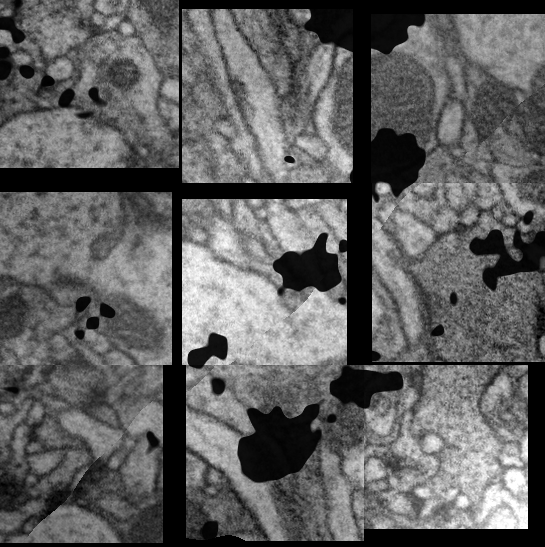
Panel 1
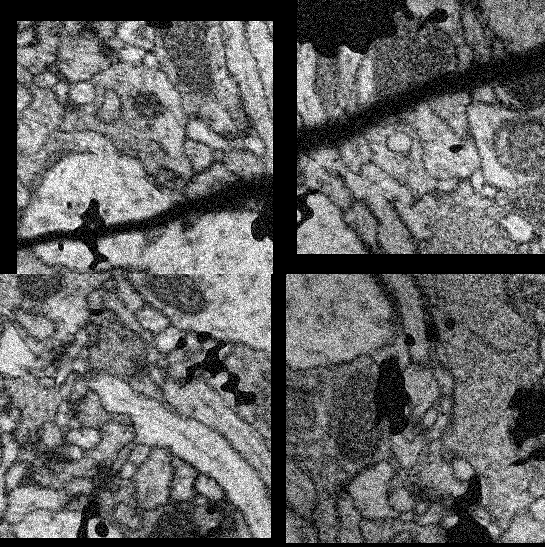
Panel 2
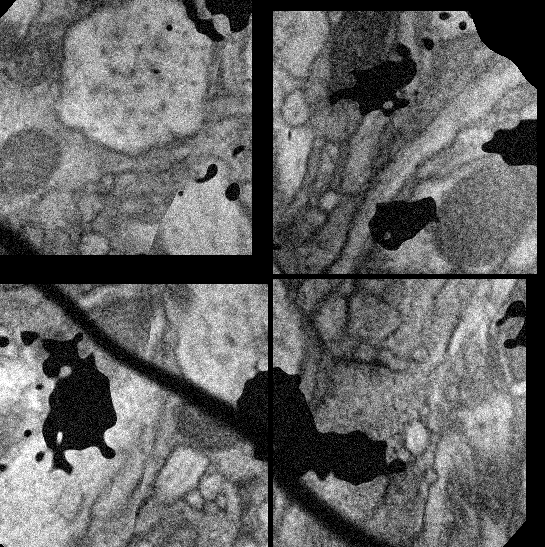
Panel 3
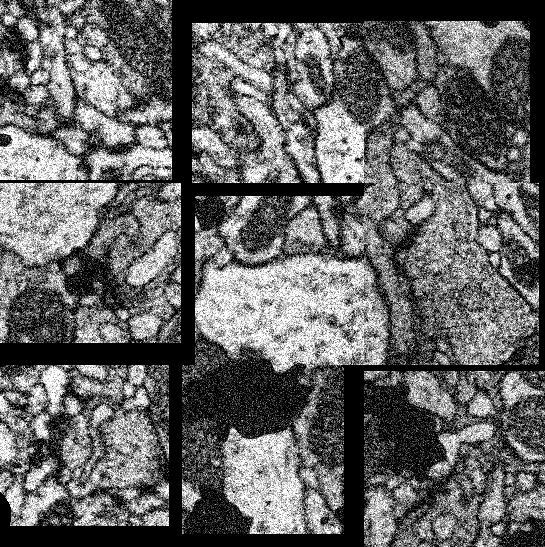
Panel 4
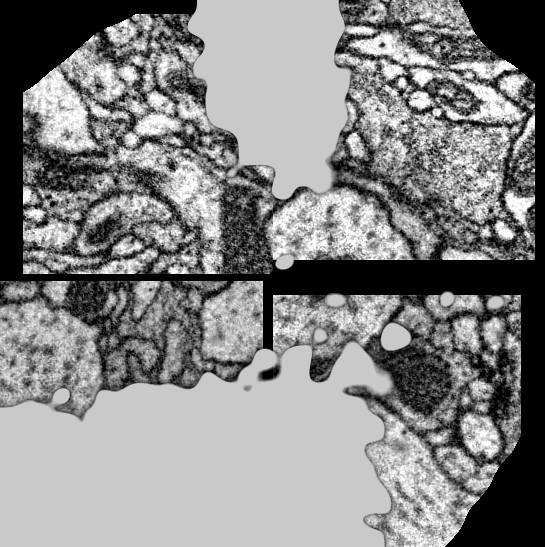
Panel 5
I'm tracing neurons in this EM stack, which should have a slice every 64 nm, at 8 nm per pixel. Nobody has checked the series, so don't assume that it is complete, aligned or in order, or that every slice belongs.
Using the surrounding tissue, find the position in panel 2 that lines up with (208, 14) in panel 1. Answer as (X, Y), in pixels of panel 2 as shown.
(242, 26)

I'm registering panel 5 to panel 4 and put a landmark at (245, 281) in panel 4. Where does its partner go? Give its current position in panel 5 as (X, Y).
(226, 299)

